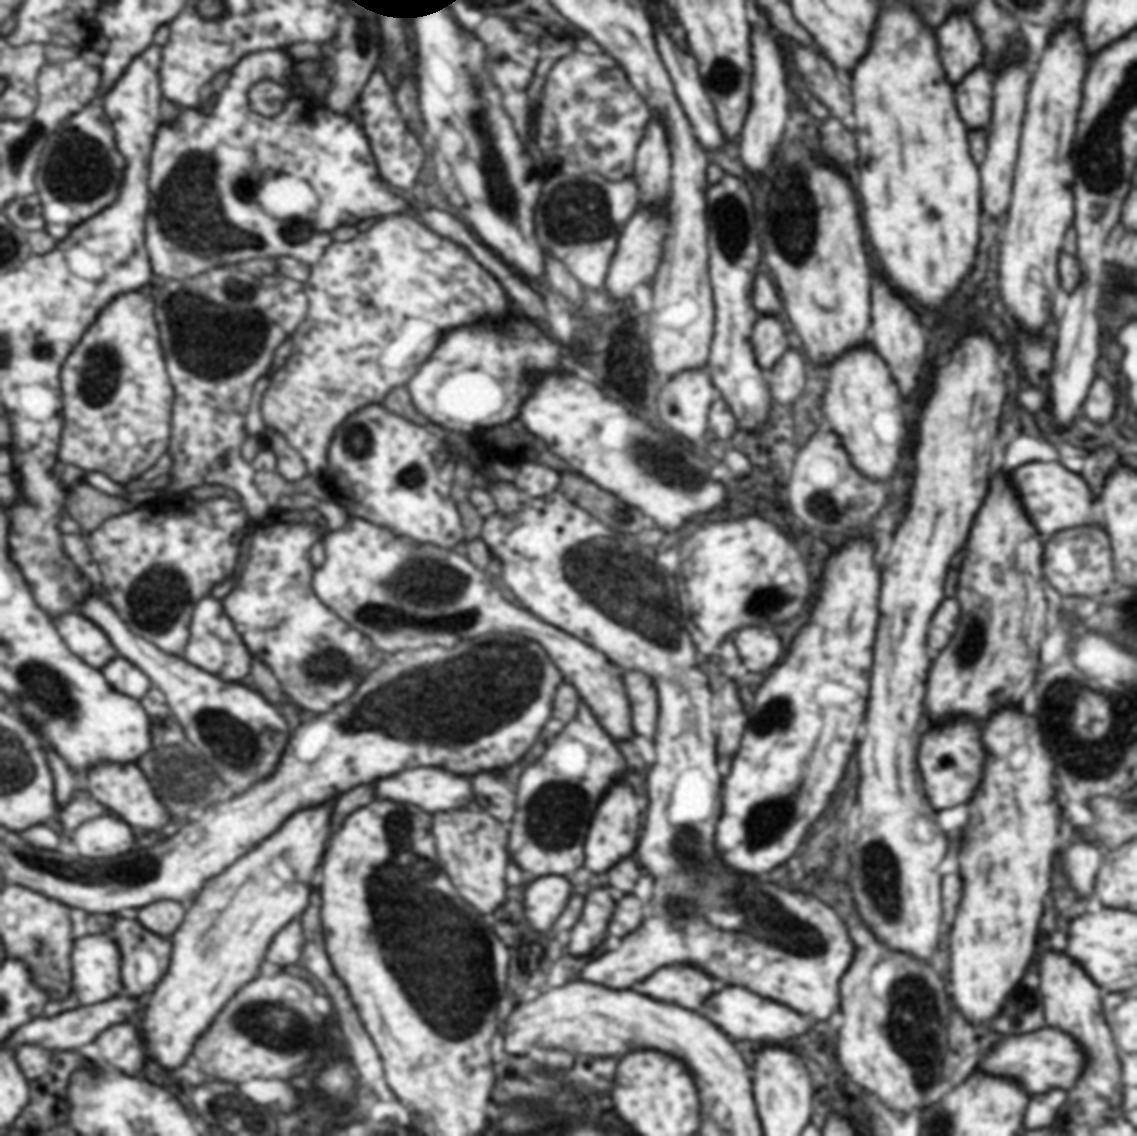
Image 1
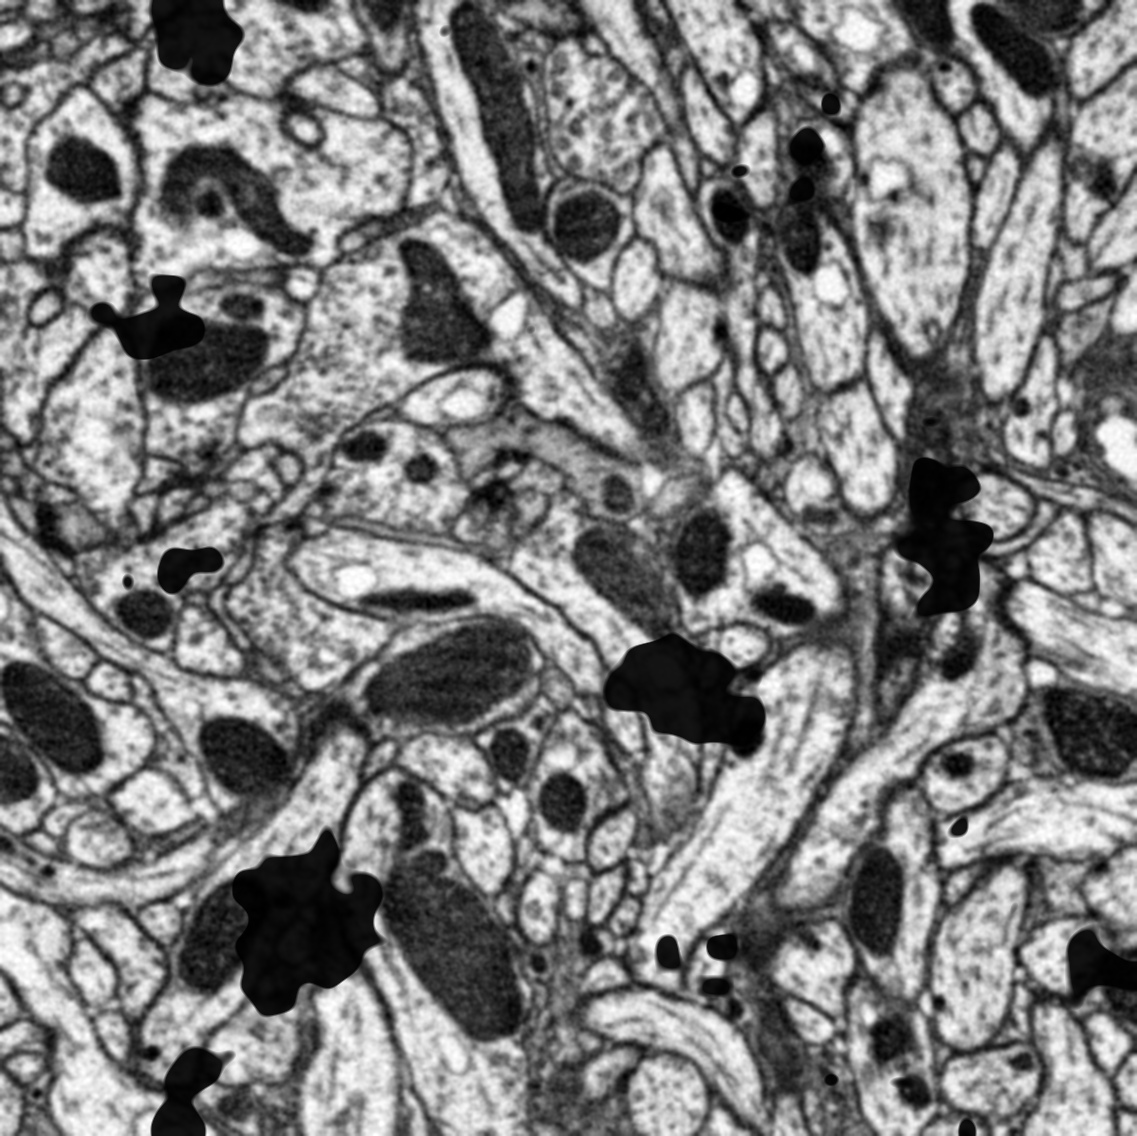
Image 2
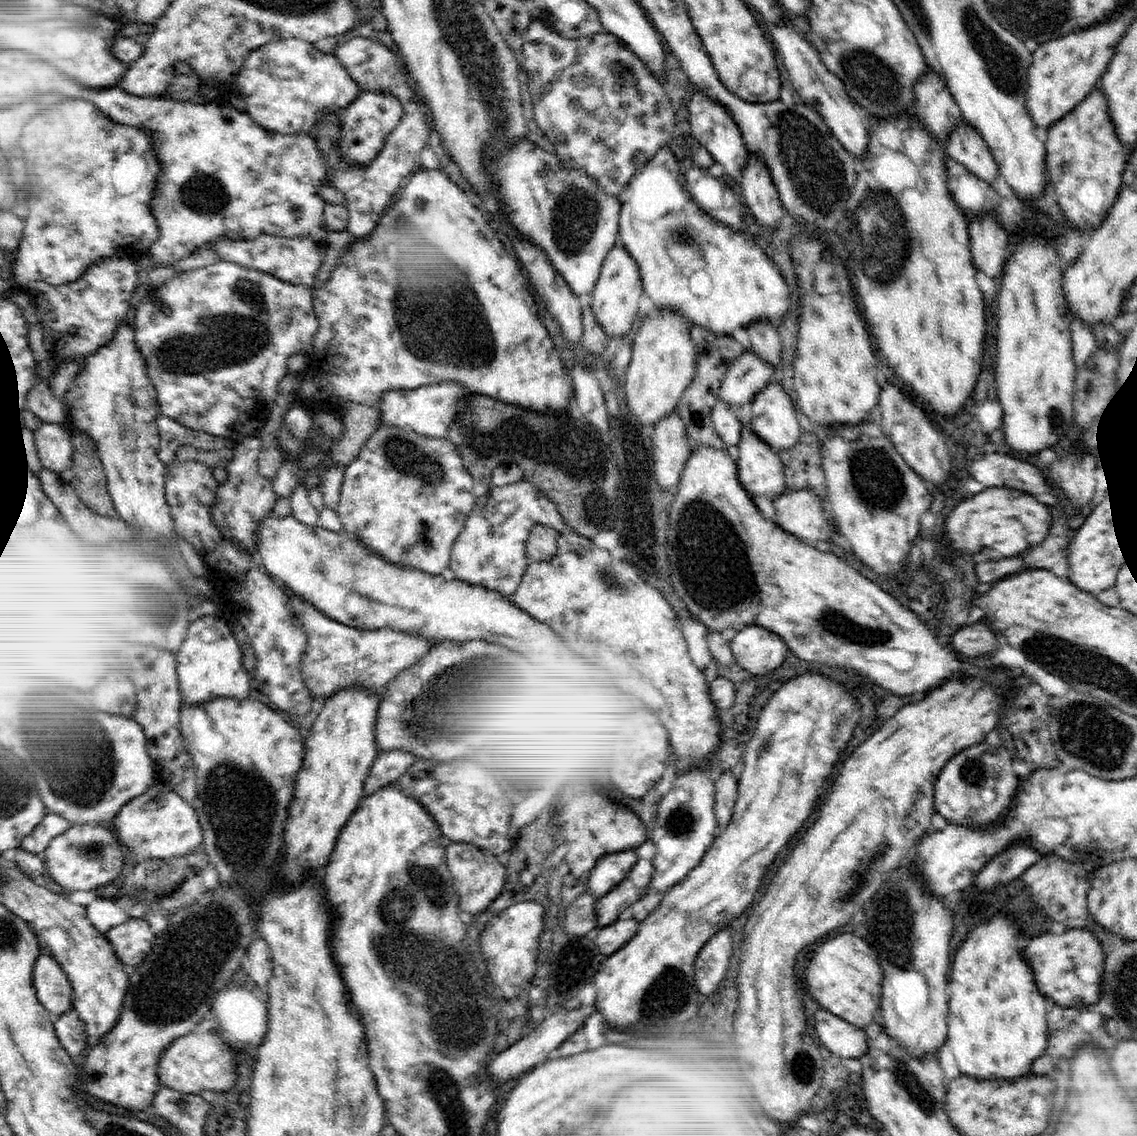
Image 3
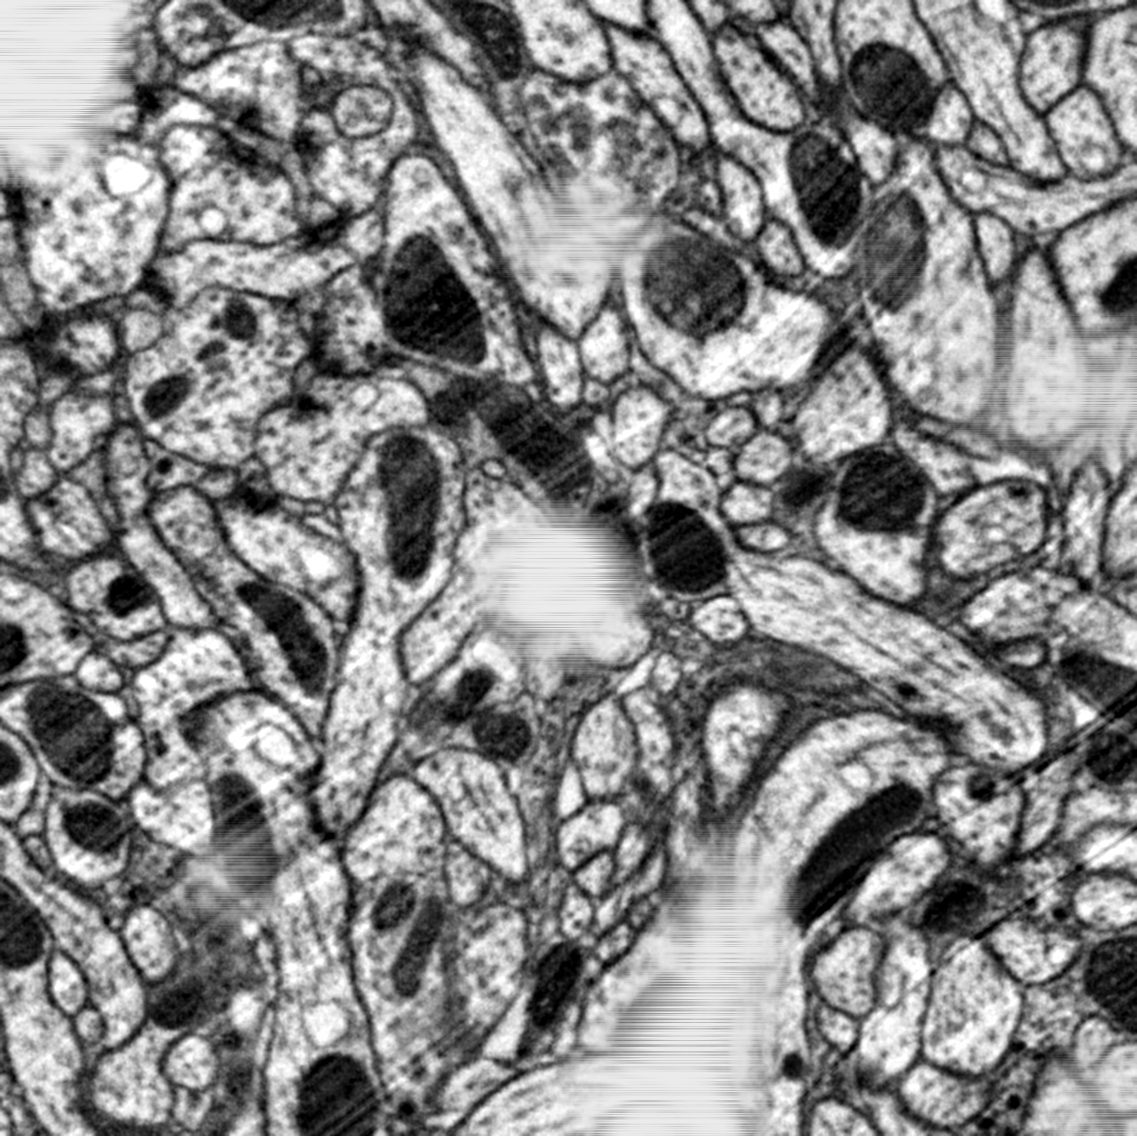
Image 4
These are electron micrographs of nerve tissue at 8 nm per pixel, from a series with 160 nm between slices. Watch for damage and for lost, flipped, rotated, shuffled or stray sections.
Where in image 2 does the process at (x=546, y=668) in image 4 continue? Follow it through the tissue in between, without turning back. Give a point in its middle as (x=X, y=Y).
(x=555, y=684)

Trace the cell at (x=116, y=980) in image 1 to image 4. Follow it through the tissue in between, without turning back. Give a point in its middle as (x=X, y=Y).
(x=68, y=987)

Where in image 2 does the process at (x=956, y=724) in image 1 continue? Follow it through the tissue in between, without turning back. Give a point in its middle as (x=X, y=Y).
(x=963, y=776)

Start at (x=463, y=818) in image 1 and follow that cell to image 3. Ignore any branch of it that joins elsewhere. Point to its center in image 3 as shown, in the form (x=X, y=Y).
(x=477, y=875)

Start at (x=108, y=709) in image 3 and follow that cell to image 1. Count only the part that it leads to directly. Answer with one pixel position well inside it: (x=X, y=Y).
(x=124, y=676)

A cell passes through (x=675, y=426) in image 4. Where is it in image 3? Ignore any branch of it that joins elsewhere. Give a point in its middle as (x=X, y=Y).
(x=714, y=354)

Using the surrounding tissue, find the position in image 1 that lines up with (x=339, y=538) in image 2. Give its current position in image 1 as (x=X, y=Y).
(x=343, y=544)

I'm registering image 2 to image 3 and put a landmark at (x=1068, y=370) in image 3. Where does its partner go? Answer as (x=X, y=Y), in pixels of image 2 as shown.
(x=1029, y=360)

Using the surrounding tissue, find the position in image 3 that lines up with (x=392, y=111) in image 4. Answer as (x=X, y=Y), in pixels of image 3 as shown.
(x=403, y=105)

